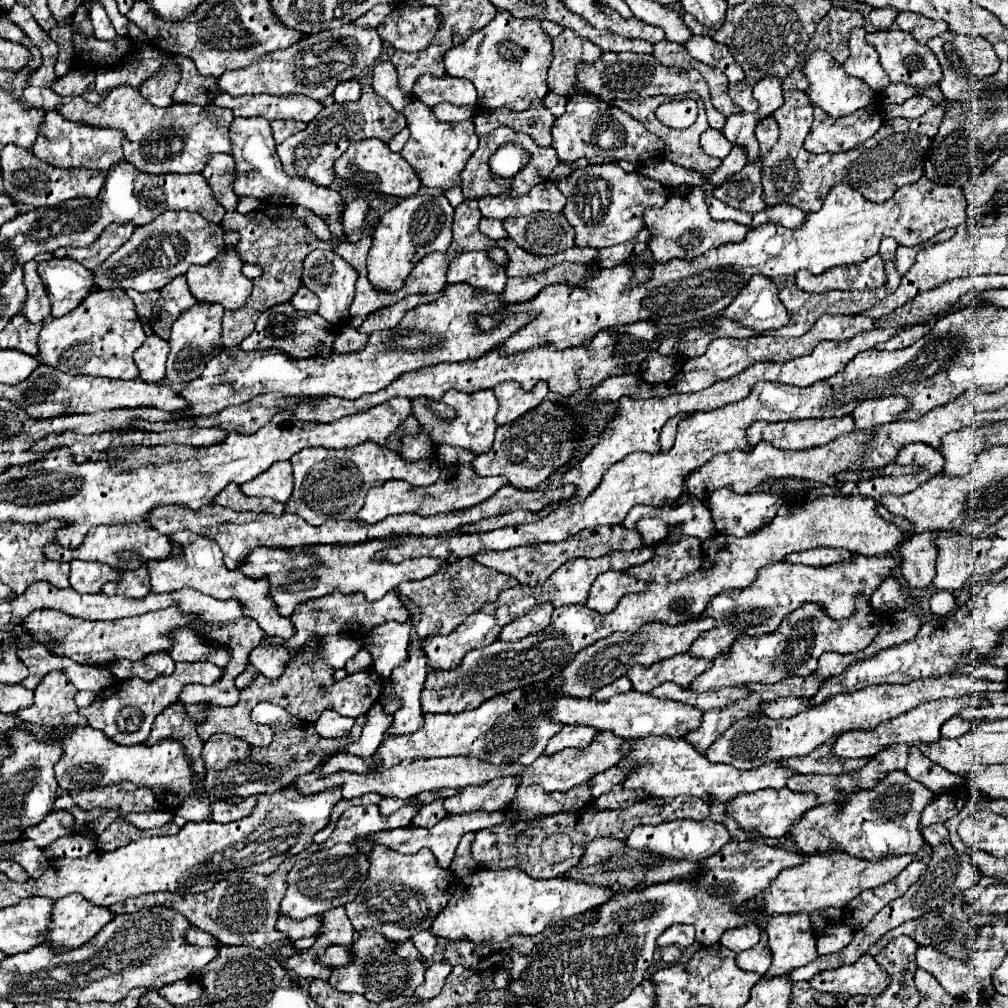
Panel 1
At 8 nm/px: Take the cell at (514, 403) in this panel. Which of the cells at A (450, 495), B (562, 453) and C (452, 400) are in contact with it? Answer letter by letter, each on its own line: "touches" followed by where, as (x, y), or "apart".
A: apart
B: touches (520, 415)
C: touches (498, 405)

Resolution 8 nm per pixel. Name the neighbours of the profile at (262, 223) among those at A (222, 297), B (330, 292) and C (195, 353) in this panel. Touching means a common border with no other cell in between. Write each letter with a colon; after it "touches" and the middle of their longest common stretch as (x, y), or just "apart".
A: touches (245, 302)
B: touches (307, 255)
C: touches (220, 329)

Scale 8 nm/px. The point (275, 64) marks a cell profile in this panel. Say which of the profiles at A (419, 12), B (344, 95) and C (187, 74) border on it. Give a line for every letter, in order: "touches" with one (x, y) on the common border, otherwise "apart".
A: touches (379, 35)
B: touches (343, 80)
C: touches (218, 85)

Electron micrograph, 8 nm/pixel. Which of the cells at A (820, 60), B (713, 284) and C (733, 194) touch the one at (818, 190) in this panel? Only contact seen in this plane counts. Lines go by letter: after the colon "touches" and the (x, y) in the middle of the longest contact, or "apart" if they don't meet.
A: touches (808, 97)
B: touches (862, 193)
C: touches (762, 183)

